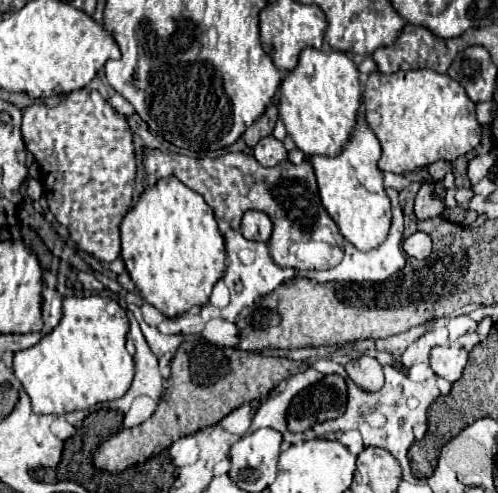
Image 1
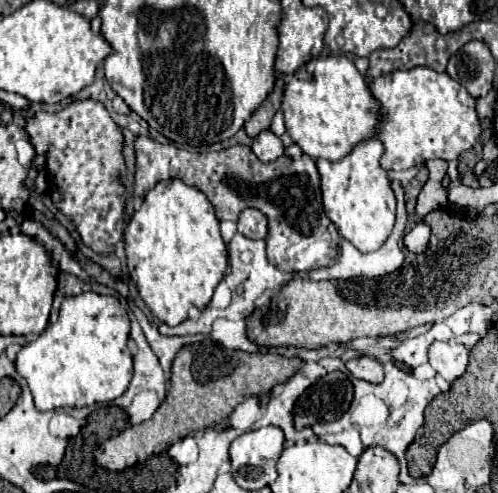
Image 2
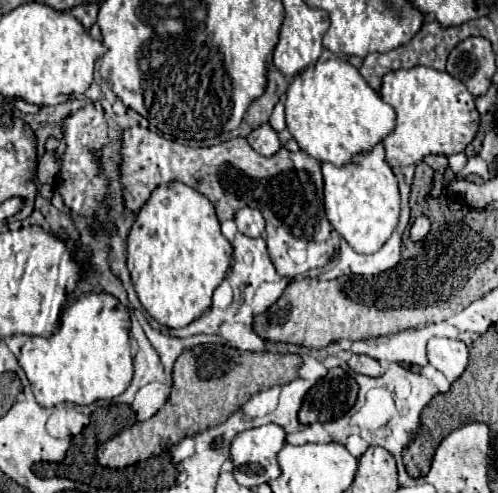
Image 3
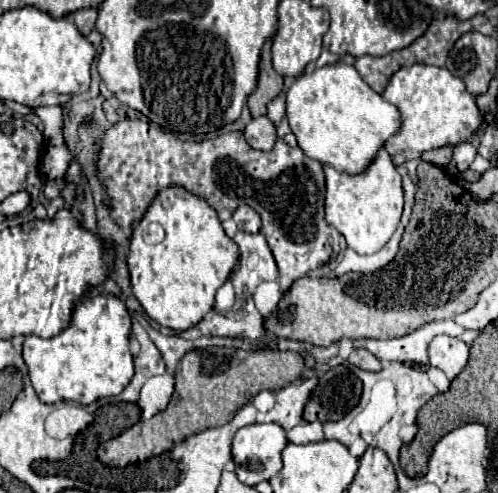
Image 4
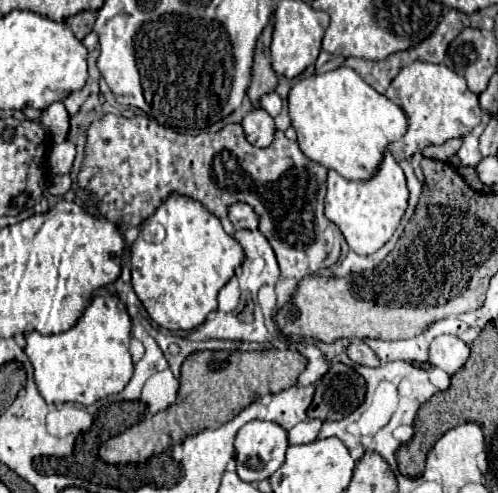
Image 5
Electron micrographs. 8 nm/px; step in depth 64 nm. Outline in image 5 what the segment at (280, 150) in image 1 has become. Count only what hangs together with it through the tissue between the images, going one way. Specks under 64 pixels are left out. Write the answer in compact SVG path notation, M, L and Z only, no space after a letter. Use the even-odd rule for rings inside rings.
M252 108L242 120L242 128L246 140L254 146L264 148L274 140L274 118L268 116L268 112L262 108Z

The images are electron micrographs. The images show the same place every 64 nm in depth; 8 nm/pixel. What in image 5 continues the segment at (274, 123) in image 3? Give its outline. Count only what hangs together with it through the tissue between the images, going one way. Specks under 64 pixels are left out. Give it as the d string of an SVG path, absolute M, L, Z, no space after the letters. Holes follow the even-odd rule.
M268 92L268 94L260 96L258 104L260 104L260 108L264 108L270 116L276 116L276 114L280 112L280 108L282 108L282 98L280 98L276 92Z

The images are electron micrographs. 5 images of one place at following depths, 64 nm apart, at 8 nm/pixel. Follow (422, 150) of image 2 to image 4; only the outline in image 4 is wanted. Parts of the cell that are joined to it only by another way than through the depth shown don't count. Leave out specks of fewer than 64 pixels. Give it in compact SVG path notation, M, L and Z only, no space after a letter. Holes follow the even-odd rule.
M412 64L408 68L402 68L390 78L382 96L402 114L400 132L384 144L396 166L404 164L406 160L420 158L420 154L426 150L466 142L468 136L482 122L476 98L466 90L464 82L456 78L448 68L428 64Z

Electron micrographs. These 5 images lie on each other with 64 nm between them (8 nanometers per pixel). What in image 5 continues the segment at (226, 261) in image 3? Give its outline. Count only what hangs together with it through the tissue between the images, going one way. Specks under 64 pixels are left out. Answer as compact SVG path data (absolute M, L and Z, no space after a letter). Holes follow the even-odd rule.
M172 194L164 204L140 226L140 234L130 248L130 266L132 266L132 284L134 290L150 314L150 318L168 330L190 332L198 328L206 316L216 310L216 296L220 288L236 274L236 268L244 262L244 250L240 244L228 236L220 220L210 214L200 202L192 198Z

